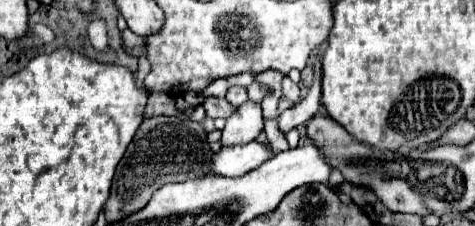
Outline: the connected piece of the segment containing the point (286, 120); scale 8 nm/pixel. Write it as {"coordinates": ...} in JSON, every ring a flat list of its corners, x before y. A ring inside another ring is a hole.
{"coordinates":[[319,61,315,65,315,71,317,71,317,75,315,75,315,83,313,83,309,95,303,101,299,101,297,105,293,105,291,109,287,109,287,111,281,113,281,117,279,117,279,129,283,133,287,133,289,129,305,123,307,119,311,119,315,115,315,111,319,107,319,101,321,101,319,99,321,97,319,95]]}

